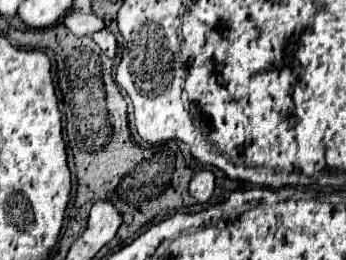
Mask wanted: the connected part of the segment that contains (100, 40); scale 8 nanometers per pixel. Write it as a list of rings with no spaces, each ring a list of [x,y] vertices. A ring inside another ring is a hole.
[[[99,30],[99,32],[95,32],[95,34],[93,34],[93,40],[95,40],[95,44],[101,48],[101,52],[103,52],[105,56],[115,58],[115,54],[117,54],[117,40],[115,40],[115,36],[113,36],[109,30]]]

